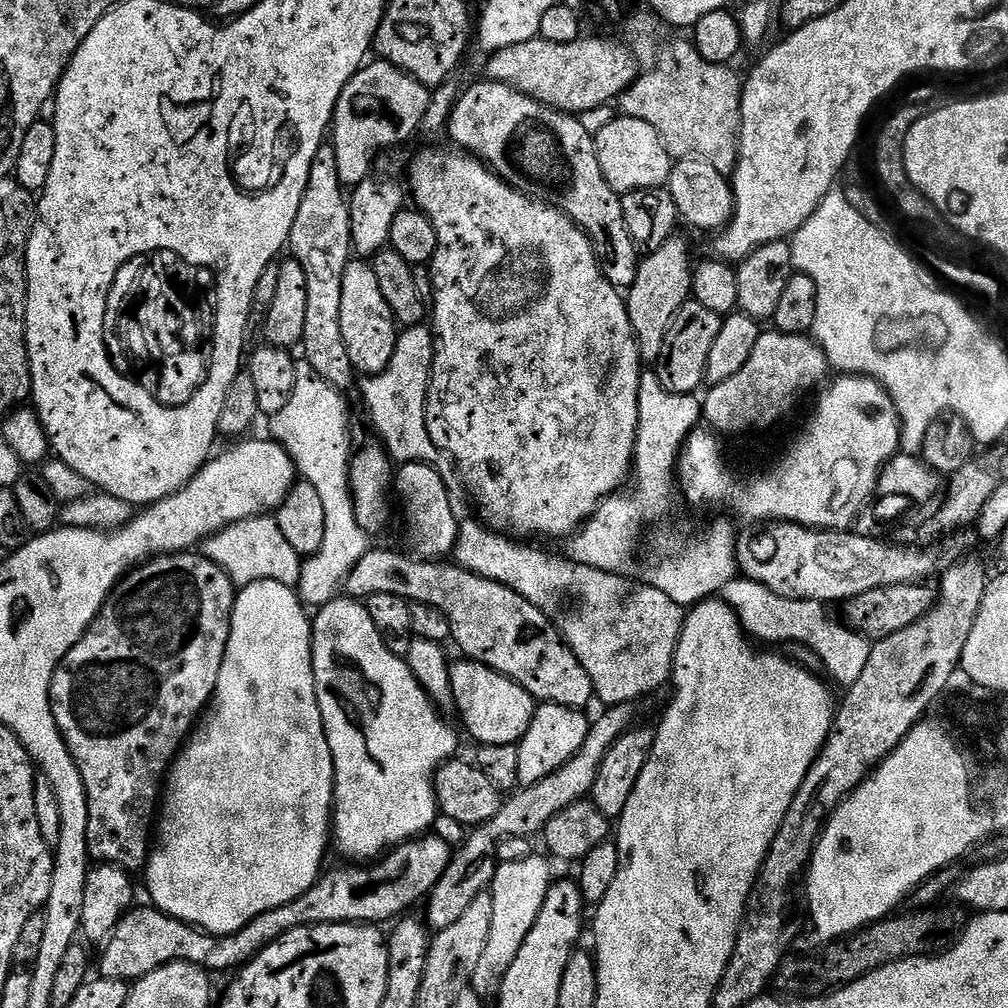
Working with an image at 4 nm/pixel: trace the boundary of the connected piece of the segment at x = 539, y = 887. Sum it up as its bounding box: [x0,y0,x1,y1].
[470,856,554,1000]

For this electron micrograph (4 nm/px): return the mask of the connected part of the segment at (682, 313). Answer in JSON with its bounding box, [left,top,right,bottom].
[654,299,722,394]

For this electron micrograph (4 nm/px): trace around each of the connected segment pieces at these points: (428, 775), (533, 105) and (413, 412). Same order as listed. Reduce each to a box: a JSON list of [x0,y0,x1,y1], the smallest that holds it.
[[310,598,460,862],[446,83,642,290],[364,327,465,498]]

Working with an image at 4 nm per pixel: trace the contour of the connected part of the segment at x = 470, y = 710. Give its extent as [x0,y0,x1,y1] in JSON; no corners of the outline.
[450,658,538,745]

